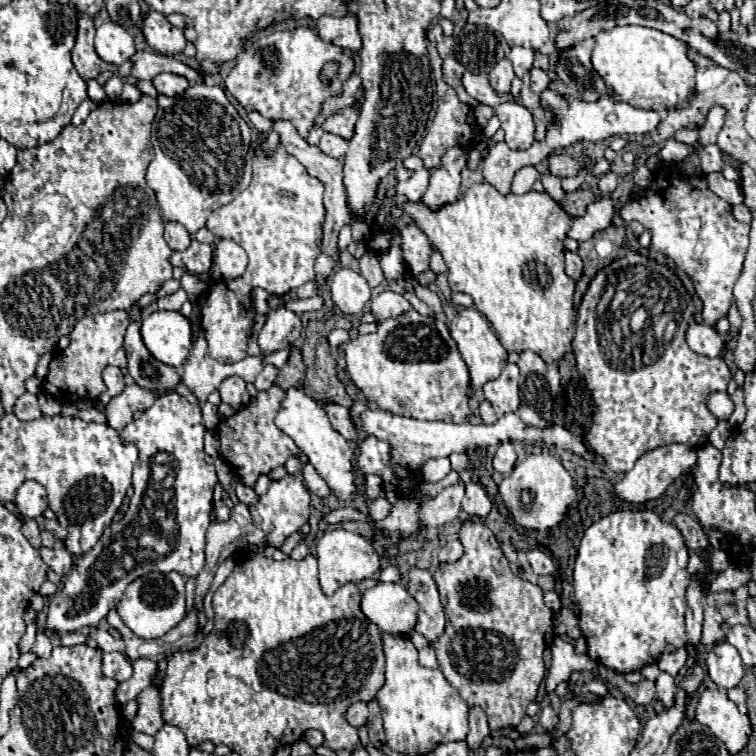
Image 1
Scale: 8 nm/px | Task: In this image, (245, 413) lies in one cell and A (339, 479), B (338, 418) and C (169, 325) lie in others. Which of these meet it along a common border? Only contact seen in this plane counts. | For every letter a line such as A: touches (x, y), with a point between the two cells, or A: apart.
A: touches (281, 429)
B: apart
C: apart

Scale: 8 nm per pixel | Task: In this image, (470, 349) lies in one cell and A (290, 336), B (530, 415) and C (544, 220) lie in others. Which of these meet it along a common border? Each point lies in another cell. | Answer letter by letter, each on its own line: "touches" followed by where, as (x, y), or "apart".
A: apart
B: apart
C: touches (491, 328)

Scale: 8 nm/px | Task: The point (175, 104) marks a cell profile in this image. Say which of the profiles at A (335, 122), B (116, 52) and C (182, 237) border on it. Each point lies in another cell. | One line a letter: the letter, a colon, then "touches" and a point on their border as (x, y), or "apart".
A: apart
B: apart
C: touches (181, 226)

